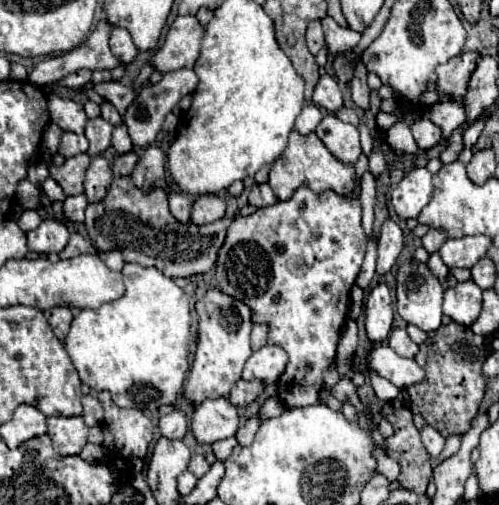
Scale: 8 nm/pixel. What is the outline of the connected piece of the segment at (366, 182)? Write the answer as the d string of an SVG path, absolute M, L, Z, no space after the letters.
M365 171L361 177L361 189L359 189L359 201L363 207L363 231L367 239L371 239L373 233L373 207L377 201L377 191L375 191L375 177Z

